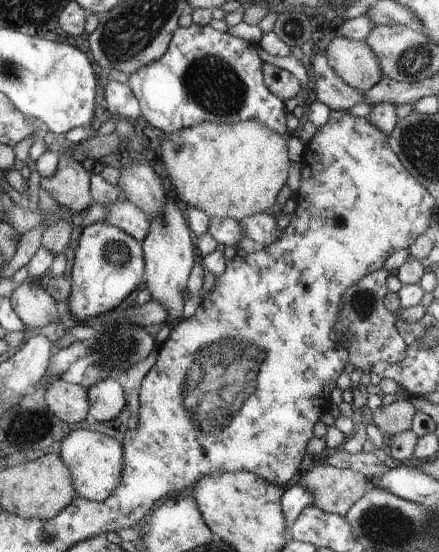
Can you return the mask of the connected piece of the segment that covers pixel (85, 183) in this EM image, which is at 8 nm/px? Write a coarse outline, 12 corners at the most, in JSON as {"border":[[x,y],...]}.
{"border":[[60,156],[41,188],[72,212],[87,210],[91,177],[78,157]]}

